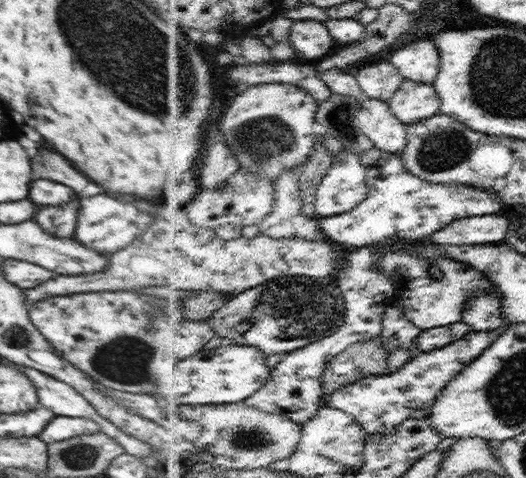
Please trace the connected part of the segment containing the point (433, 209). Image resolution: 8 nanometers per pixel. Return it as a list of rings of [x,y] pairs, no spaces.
[[[375,146],[361,155],[367,166],[370,196],[353,212],[339,216],[321,217],[320,227],[331,241],[347,243],[349,247],[382,244],[386,239],[430,241],[438,231],[457,220],[501,213],[503,202],[498,191],[475,185],[435,183],[417,177],[408,167],[402,154],[389,153]]]

